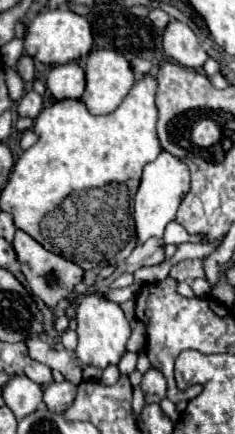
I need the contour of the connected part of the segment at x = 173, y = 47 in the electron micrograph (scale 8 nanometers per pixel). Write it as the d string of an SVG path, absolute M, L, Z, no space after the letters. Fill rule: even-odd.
M170 22L164 30L164 52L186 68L202 68L208 54L200 46L196 34L184 22Z

